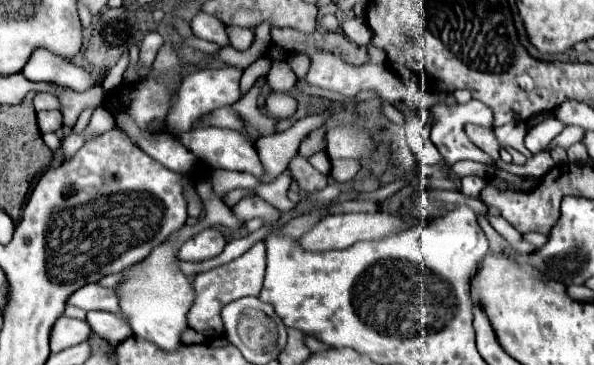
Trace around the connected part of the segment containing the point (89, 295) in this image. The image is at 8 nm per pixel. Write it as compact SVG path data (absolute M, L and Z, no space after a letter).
M90 283L90 285L80 287L78 291L74 291L68 297L66 303L72 305L72 307L80 307L84 311L110 311L110 313L118 313L118 309L120 309L120 305L116 301L116 291L100 287L98 283Z

